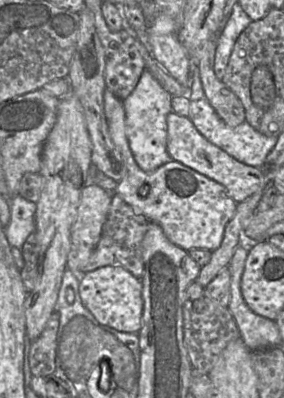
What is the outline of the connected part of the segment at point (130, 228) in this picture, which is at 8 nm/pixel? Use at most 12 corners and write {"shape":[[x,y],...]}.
{"shape":[[112,194],[100,241],[79,271],[144,272],[150,221]]}

